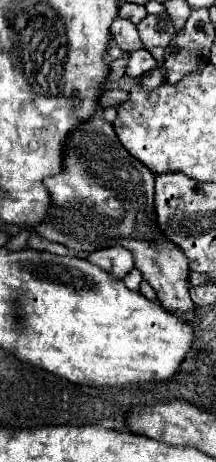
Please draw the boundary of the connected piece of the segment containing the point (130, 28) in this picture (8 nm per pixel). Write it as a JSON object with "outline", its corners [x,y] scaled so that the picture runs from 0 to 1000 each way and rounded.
{"outline":[[[537,41],[519,50],[519,76],[528,76],[528,93],[565,106],[565,110],[630,110],[657,106],[657,93],[639,84],[639,63],[620,50],[602,50],[593,41]]]}

